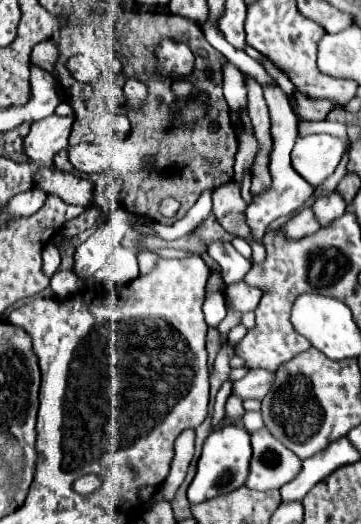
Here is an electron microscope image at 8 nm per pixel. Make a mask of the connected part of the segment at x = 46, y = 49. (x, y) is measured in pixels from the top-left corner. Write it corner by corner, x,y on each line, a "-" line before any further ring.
51,38
40,42
32,50
31,61
34,63
33,65
47,70
47,72
53,70
55,58
57,58
57,48

